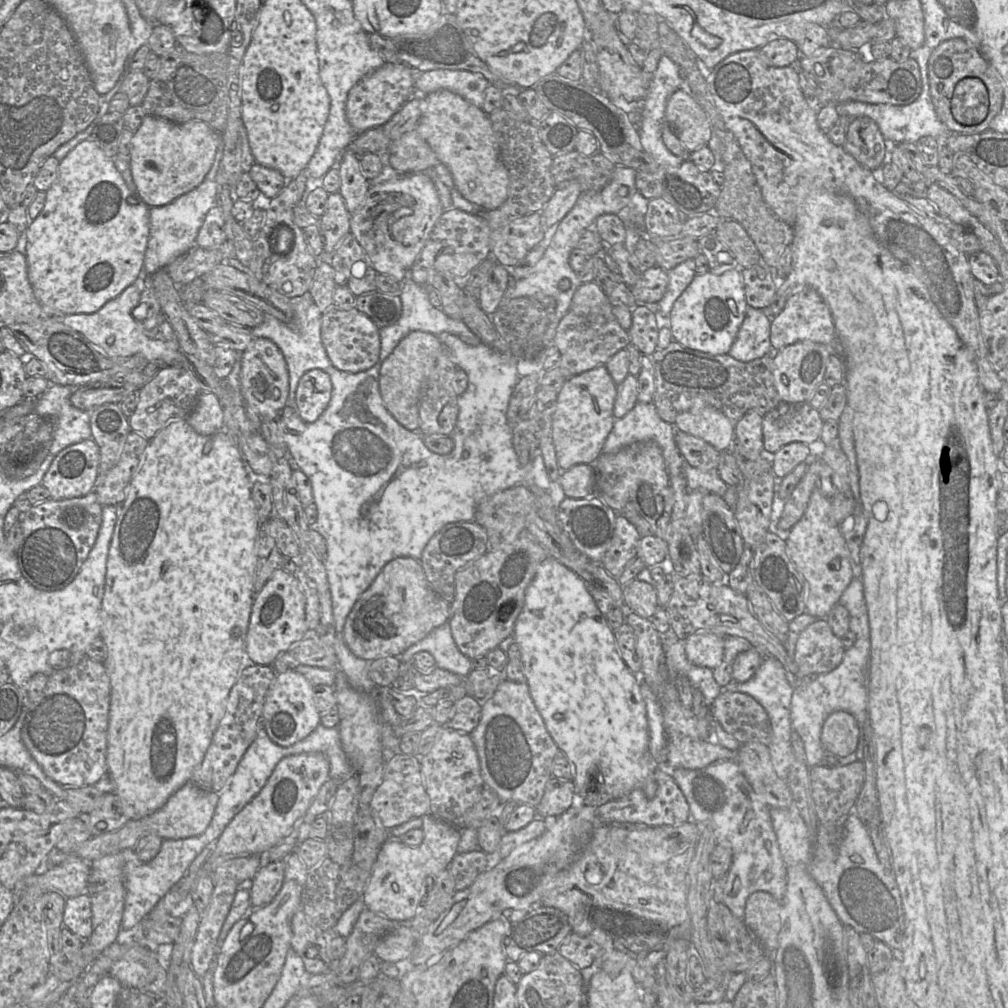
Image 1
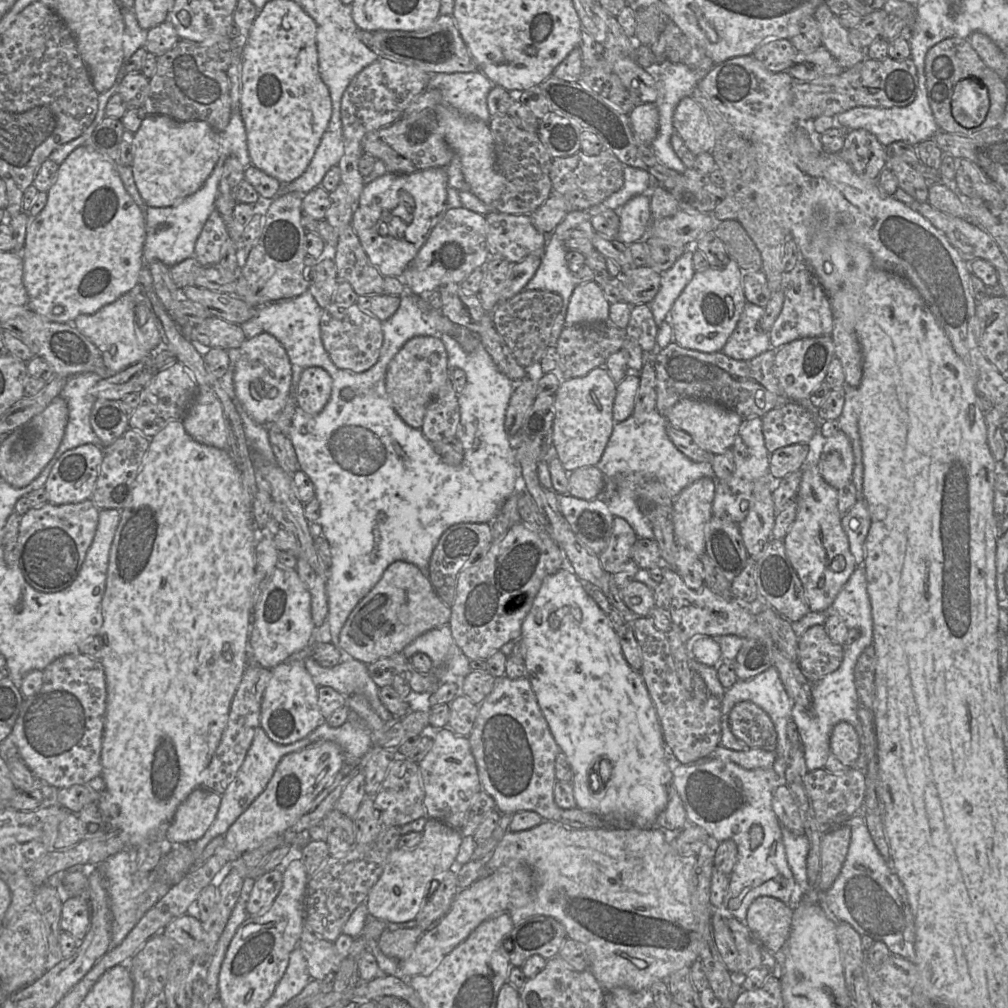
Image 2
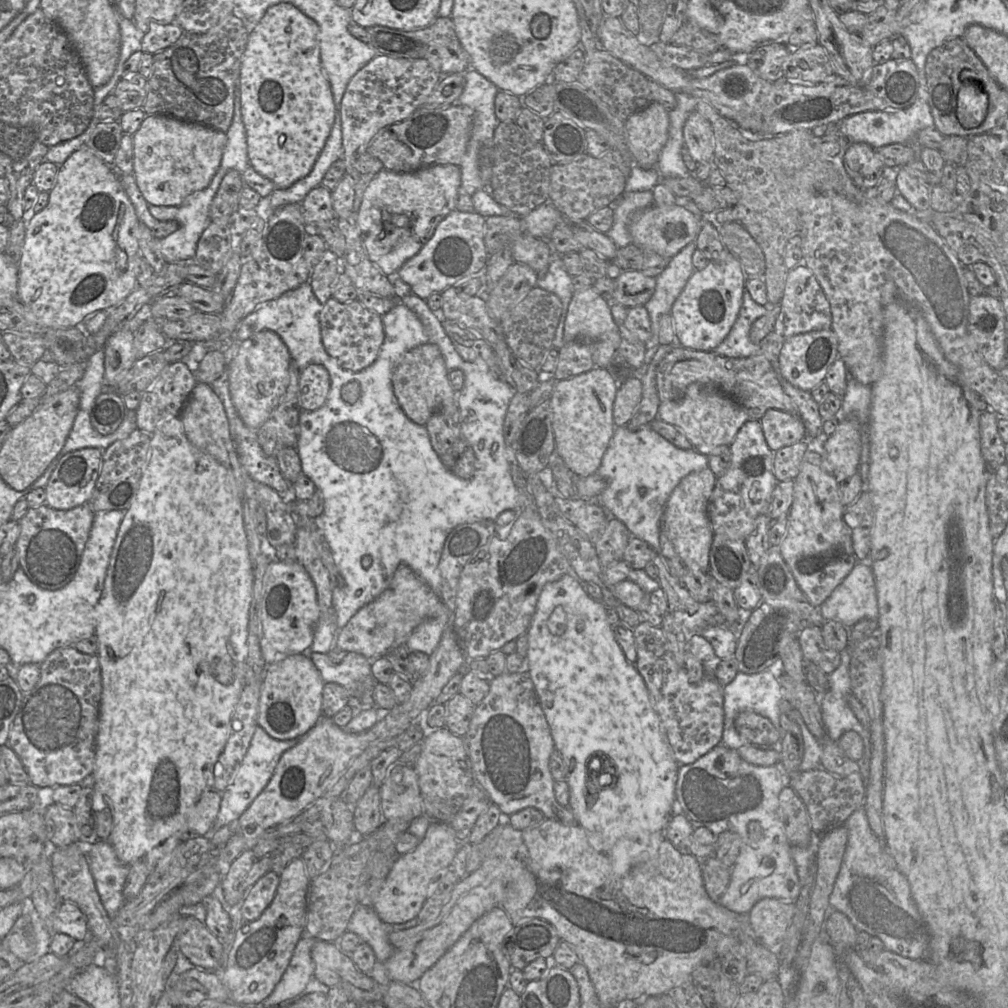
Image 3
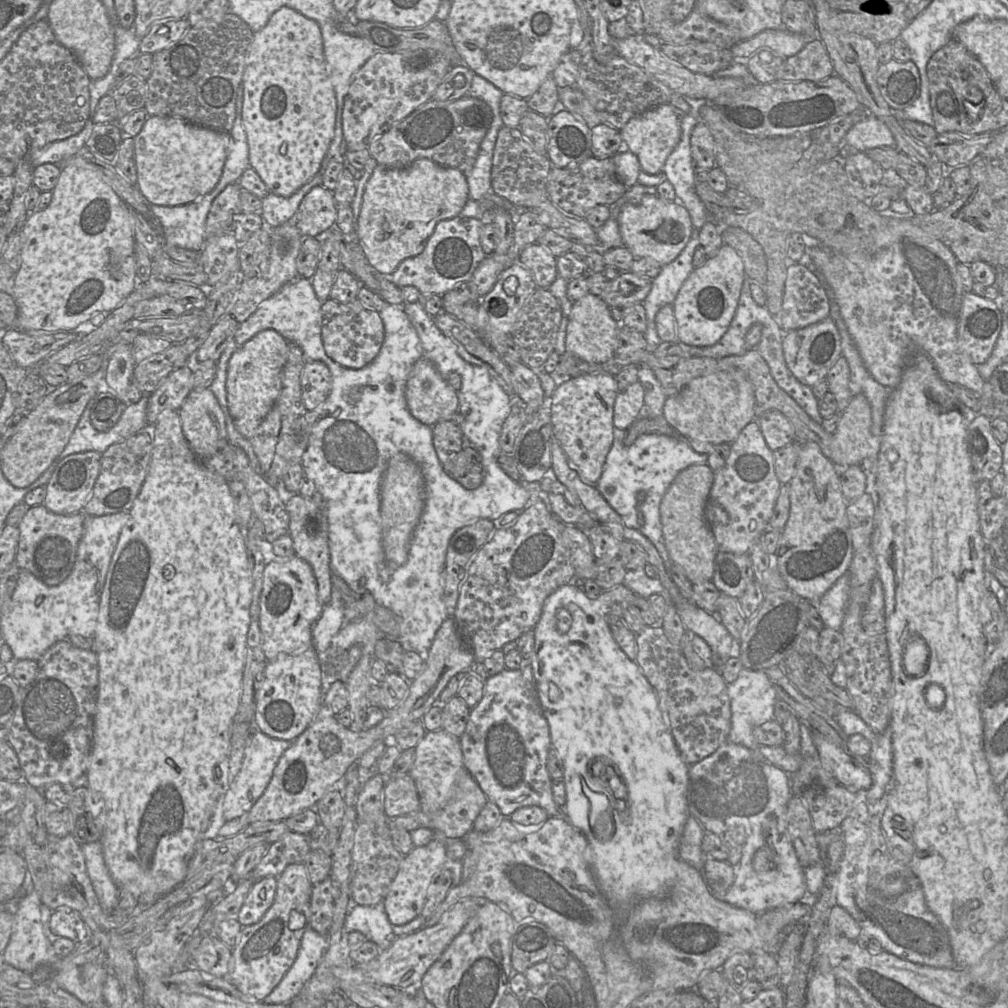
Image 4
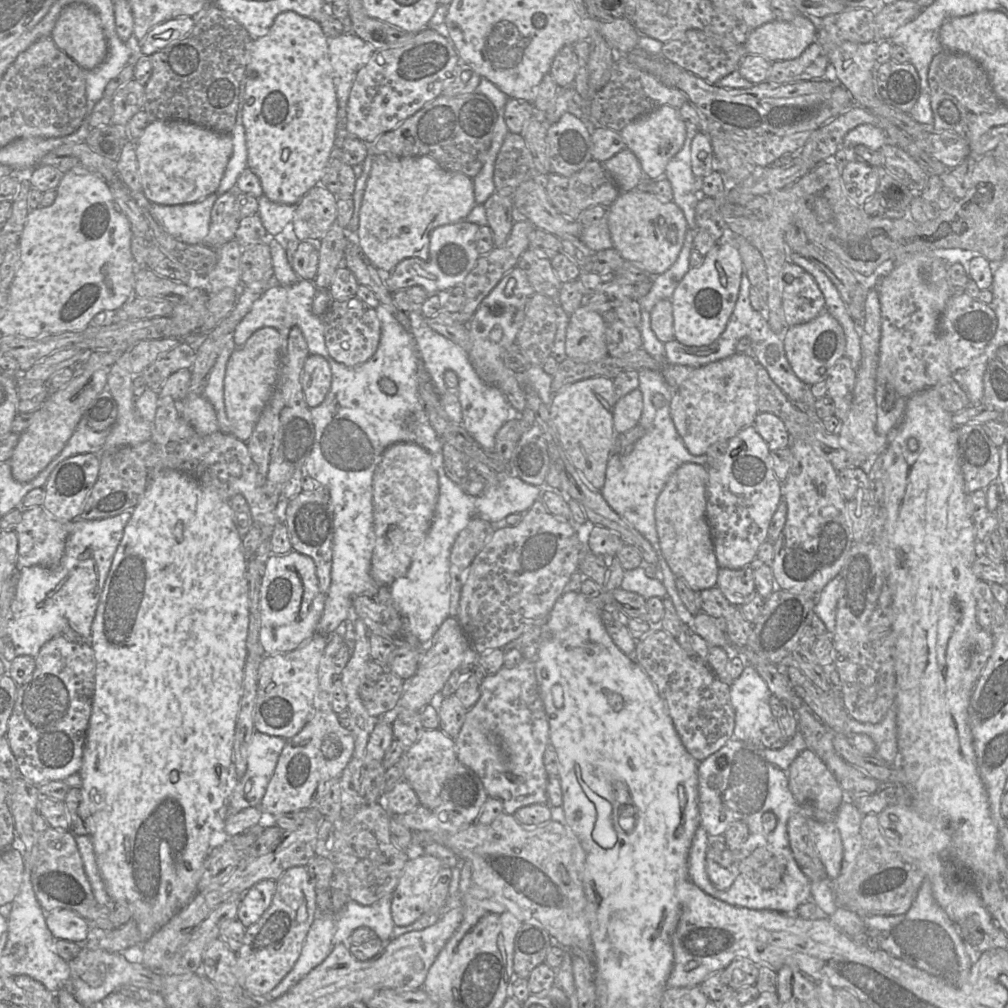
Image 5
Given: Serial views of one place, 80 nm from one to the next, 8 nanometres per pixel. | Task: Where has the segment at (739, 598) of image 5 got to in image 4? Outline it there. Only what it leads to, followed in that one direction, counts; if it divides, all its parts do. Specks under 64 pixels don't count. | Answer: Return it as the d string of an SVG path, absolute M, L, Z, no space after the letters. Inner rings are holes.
M717 552L712 582L721 593L739 599L754 580L749 554Z

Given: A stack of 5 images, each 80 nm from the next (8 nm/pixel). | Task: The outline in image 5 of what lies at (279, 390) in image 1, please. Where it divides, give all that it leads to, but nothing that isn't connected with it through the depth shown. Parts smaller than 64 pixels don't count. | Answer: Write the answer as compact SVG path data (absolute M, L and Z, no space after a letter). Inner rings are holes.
M274 327L255 331L243 346L236 347L226 367L224 379L224 403L232 434L247 442L264 407L270 400L280 369L281 336Z

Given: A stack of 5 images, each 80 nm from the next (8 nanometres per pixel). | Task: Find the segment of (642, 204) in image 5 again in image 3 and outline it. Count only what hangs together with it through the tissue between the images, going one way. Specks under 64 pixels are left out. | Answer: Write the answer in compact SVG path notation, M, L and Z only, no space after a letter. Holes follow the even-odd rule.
M654 204L636 213L630 221L632 243L642 250L651 250L671 259L690 242L695 242L702 220L681 205L659 207Z

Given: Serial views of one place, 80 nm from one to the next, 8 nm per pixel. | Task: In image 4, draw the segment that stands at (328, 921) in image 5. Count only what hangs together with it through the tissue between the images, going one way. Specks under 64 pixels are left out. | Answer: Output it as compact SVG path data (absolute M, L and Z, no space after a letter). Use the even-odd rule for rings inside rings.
M382 901L371 906L353 904L345 918L343 931L361 932L367 940L376 943L380 950L384 950L397 938L392 926ZM308 927L293 965L263 1002L282 1004L298 997L314 975L328 947L329 939Z

